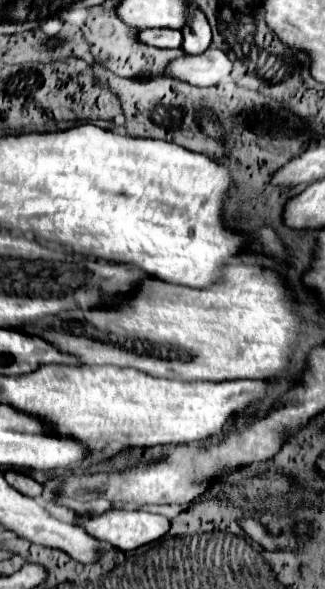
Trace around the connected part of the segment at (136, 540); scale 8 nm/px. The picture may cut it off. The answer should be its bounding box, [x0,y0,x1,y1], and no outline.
[78,510,170,550]

